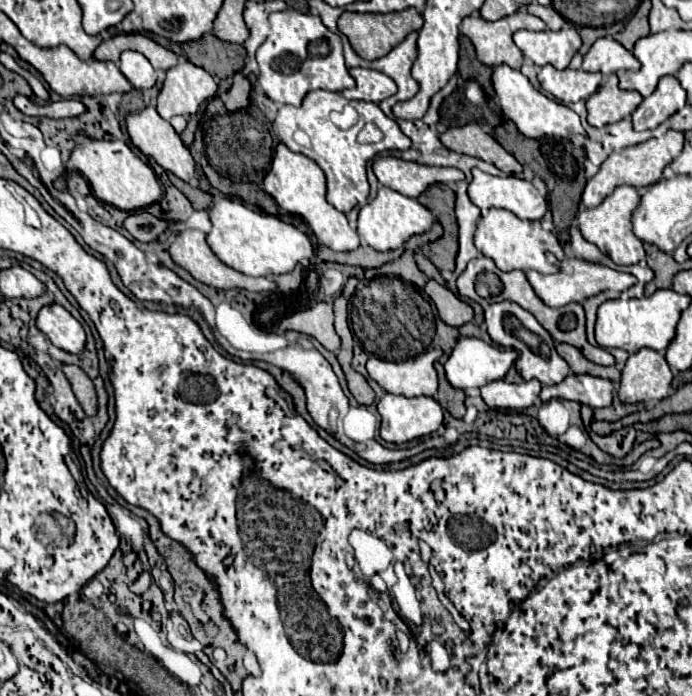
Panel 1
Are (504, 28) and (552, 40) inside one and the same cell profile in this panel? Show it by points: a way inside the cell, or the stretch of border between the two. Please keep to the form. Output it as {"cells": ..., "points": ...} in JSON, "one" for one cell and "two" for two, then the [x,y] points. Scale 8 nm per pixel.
{"cells":"two","points":[[525,59],[521,50],[515,45],[513,35],[521,29],[544,31],[548,28]]}

